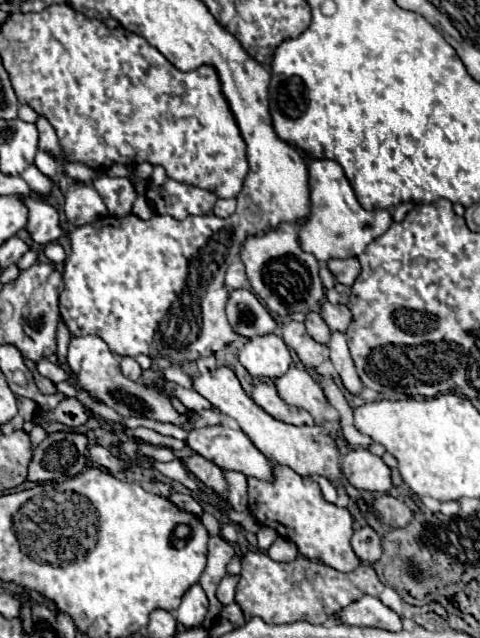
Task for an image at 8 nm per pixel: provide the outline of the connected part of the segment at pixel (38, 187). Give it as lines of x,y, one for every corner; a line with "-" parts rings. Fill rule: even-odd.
29,165
25,171
23,171
23,179
27,181
27,185
39,193
39,195
49,195
51,191
51,179
45,177
35,165

